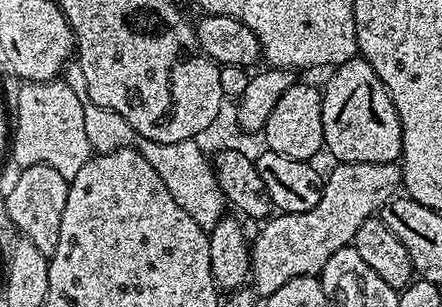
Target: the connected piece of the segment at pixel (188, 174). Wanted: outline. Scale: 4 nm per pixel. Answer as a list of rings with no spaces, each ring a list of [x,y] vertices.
[[[87,102],[82,106],[83,117],[86,124],[86,135],[89,139],[89,146],[93,153],[113,152],[123,148],[135,147],[141,152],[158,170],[162,182],[174,194],[174,202],[186,210],[205,230],[211,230],[218,223],[221,216],[226,212],[226,201],[220,192],[218,178],[216,177],[213,165],[204,157],[204,152],[199,148],[196,140],[183,140],[182,142],[154,142],[136,135],[136,131],[122,118],[122,114],[114,114],[114,110],[106,110],[102,106],[94,106]]]

